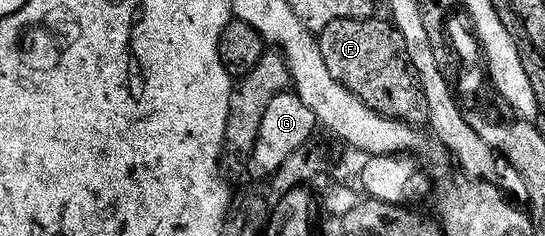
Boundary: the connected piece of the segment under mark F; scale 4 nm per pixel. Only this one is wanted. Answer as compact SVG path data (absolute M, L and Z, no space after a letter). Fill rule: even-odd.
M338 18L330 26L319 29L318 39L322 60L330 74L346 90L350 90L368 108L392 120L420 126L427 121L426 95L420 89L419 78L411 66L405 39L391 19Z

